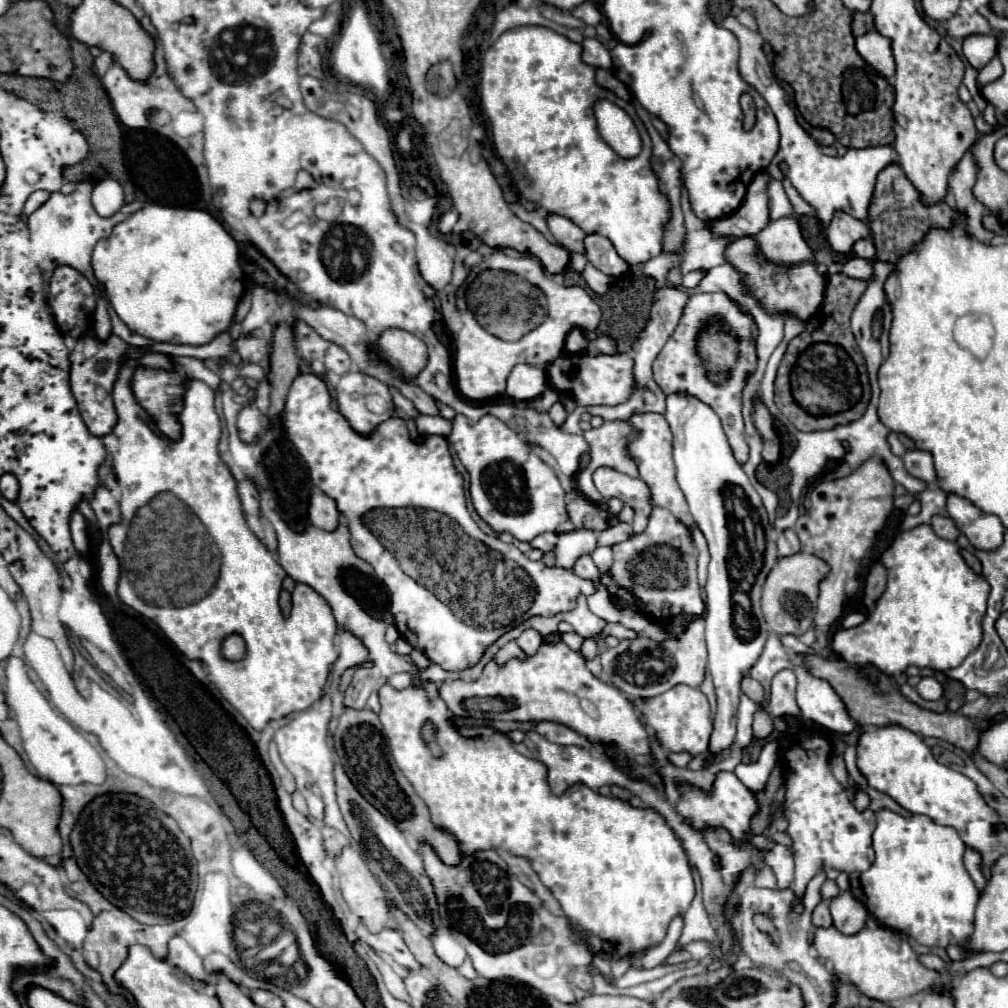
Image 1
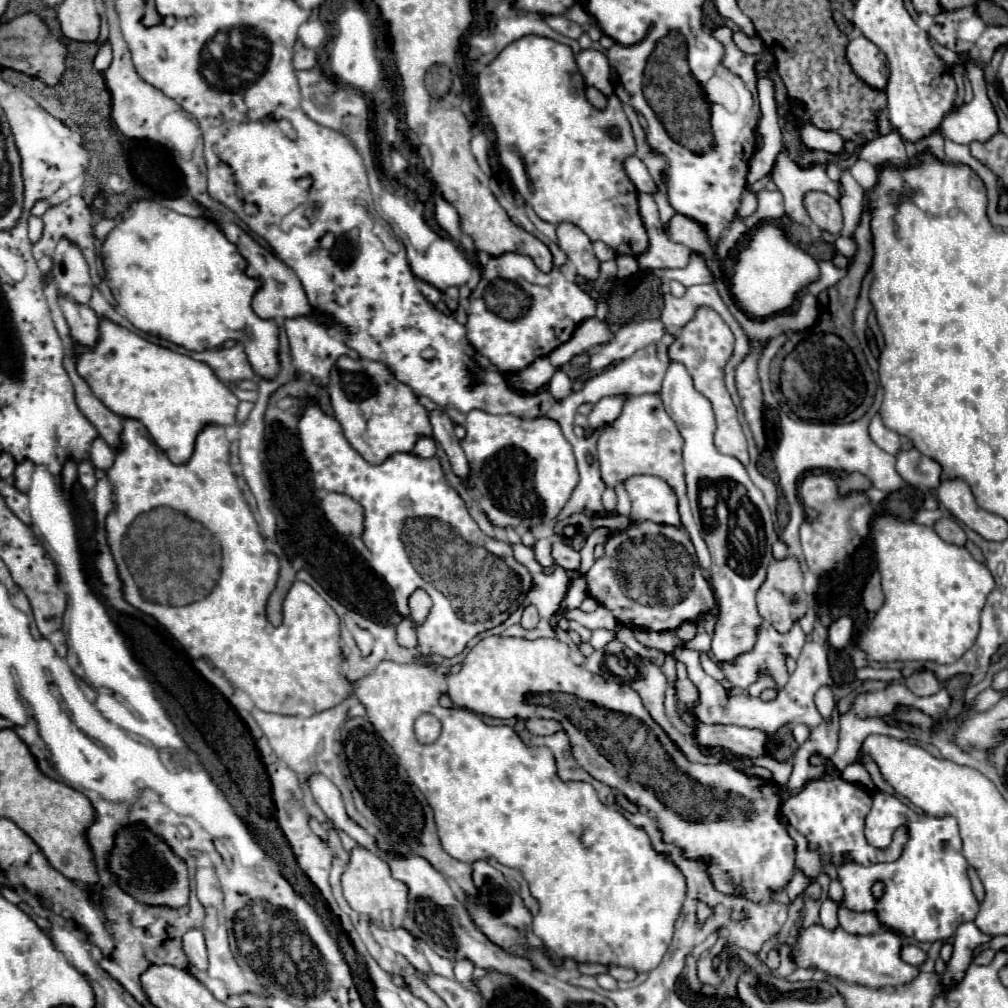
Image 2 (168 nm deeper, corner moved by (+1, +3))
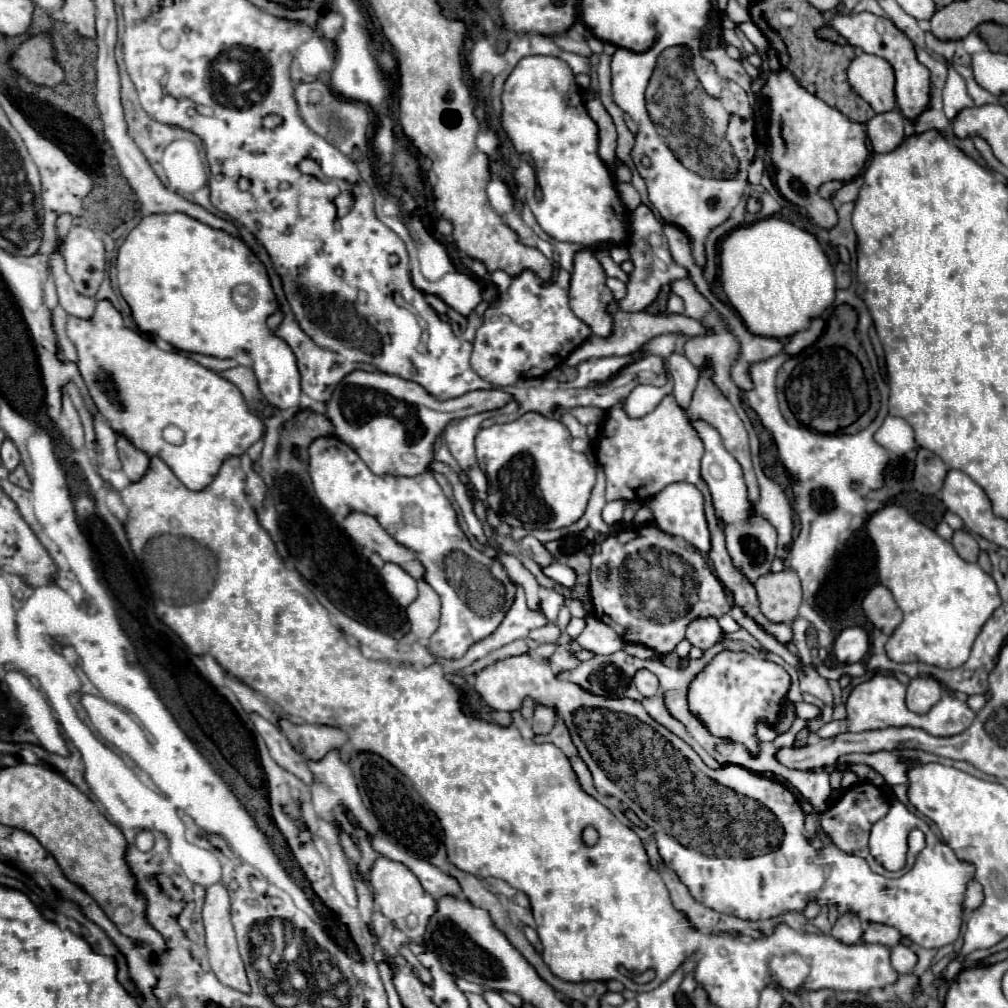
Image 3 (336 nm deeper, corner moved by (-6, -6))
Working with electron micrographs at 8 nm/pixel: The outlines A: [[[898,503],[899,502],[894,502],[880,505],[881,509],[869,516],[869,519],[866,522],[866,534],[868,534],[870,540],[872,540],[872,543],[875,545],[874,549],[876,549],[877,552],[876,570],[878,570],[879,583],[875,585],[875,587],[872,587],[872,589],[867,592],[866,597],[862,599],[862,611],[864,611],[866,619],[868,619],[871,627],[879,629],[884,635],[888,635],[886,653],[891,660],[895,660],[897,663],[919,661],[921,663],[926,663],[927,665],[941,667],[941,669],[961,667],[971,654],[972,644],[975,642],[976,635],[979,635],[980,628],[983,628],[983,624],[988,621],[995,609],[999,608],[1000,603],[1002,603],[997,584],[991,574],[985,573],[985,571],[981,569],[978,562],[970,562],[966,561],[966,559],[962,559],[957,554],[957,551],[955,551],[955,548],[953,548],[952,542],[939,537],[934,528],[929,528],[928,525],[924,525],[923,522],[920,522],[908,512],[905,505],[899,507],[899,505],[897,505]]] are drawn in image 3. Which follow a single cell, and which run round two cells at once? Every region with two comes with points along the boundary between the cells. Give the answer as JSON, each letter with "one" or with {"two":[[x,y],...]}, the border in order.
{"A":{"two":[[878,583],[882,584],[891,593],[902,614],[901,621],[888,636]]}}

